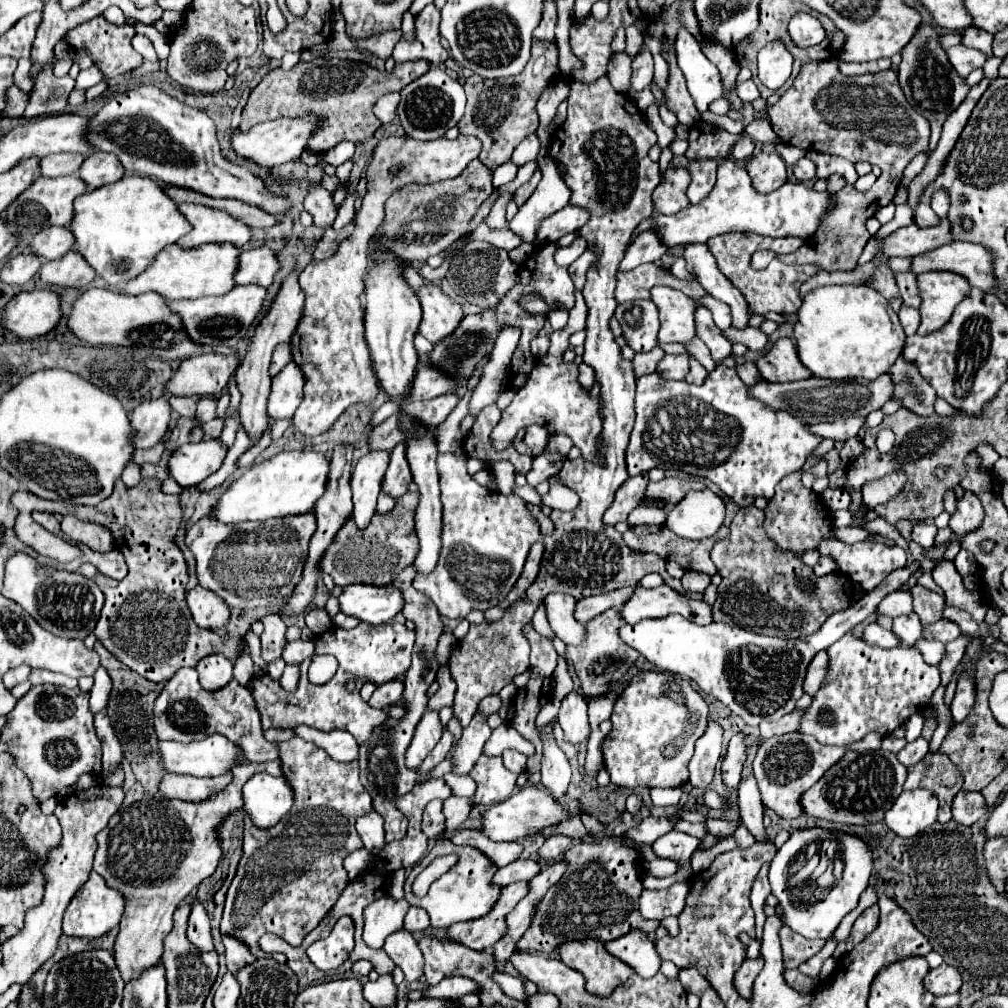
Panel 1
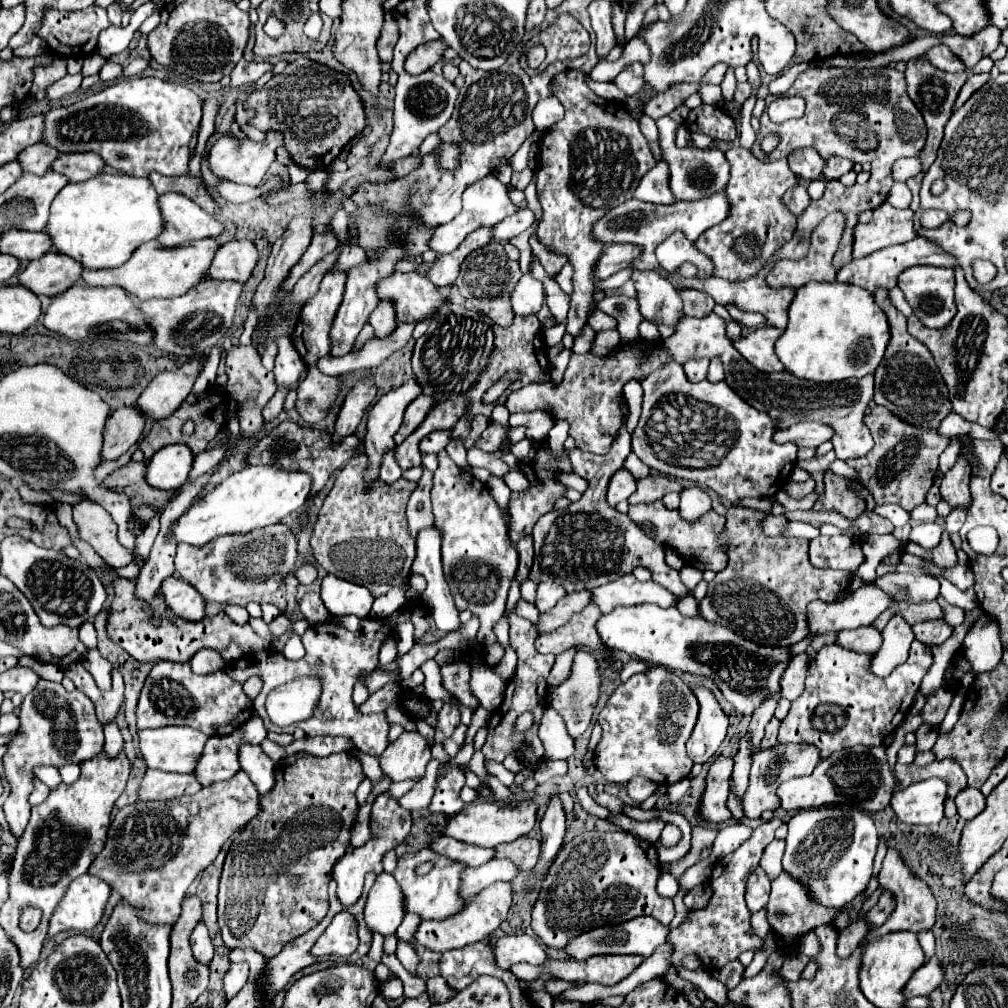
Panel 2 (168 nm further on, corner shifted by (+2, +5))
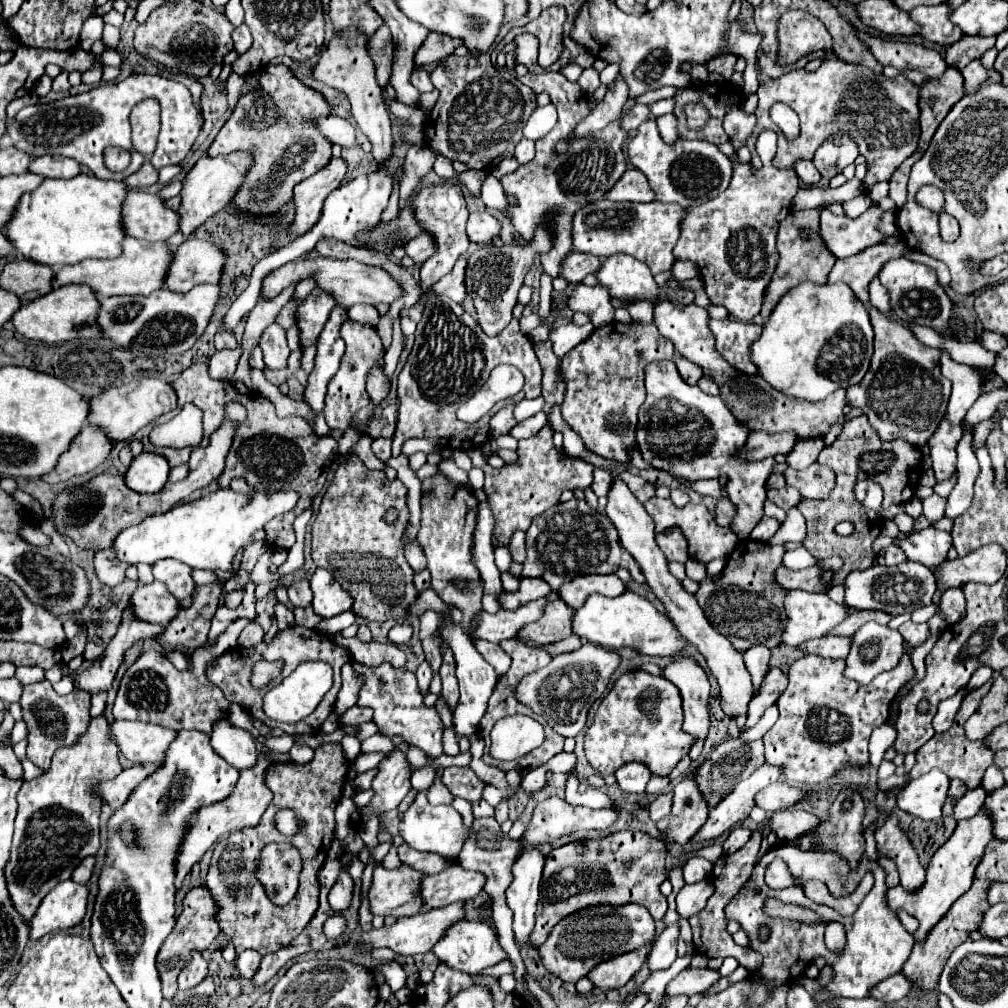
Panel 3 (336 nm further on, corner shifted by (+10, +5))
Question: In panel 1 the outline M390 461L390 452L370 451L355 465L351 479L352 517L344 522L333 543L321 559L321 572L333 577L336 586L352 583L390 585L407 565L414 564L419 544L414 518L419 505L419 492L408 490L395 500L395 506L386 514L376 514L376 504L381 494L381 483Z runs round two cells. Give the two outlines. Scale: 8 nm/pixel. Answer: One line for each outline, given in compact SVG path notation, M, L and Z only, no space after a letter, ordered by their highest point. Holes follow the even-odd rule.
M370 451L362 456L355 465L351 479L352 519L360 530L366 529L373 515L381 494L381 483L390 461L390 452Z
M408 490L395 500L395 506L390 512L373 515L368 527L362 530L349 517L323 555L321 572L331 575L335 585L343 588L352 583L384 586L392 584L403 568L414 564L414 558L418 555L414 518L419 500L419 492Z

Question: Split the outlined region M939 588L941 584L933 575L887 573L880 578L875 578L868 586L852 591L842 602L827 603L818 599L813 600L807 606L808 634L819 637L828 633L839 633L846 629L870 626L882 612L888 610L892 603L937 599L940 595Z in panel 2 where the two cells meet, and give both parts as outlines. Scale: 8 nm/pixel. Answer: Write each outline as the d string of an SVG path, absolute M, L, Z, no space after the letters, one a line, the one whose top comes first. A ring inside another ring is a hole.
M900 572L885 574L871 581L882 592L893 598L894 603L900 601L932 600L939 597L941 584L933 575L903 574Z
M870 584L859 590L852 591L842 602L827 603L818 599L813 600L807 606L808 634L814 634L819 637L828 633L839 633L846 629L870 626L882 612L888 610L892 603L894 601L891 596Z

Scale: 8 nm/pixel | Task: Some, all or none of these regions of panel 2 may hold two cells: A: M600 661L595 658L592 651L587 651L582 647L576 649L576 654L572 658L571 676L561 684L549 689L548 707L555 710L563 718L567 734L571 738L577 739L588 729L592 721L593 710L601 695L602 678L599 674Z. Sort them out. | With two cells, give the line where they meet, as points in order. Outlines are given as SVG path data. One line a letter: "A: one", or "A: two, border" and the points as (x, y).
A: one

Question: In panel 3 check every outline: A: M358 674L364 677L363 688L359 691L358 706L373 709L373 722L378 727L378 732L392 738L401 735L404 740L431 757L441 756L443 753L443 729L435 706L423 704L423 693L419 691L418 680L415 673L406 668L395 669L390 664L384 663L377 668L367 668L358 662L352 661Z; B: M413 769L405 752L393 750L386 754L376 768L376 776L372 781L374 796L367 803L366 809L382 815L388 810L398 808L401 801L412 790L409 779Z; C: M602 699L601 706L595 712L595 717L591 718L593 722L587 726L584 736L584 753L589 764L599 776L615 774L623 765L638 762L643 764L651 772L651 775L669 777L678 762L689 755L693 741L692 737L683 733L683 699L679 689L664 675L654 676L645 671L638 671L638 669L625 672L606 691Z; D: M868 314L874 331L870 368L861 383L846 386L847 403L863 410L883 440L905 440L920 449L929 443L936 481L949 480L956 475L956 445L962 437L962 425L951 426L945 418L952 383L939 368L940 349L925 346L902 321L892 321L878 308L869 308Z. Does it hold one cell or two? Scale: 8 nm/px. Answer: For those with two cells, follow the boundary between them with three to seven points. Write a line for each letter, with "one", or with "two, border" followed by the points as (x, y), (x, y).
A: one
B: one
C: one
D: two, border (944, 417), (928, 438), (928, 442)

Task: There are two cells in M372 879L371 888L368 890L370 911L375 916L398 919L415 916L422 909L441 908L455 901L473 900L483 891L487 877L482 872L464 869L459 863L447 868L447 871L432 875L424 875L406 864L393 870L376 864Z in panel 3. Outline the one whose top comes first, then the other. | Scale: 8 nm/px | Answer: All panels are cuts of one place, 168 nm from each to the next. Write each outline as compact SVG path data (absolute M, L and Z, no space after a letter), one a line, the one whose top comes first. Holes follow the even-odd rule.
M459 863L437 874L424 875L420 884L424 909L446 907L455 901L473 900L483 891L487 877L482 872L464 869Z
M376 864L368 890L370 911L383 918L391 916L398 919L417 915L424 909L420 891L423 878L423 872L406 864L393 870Z

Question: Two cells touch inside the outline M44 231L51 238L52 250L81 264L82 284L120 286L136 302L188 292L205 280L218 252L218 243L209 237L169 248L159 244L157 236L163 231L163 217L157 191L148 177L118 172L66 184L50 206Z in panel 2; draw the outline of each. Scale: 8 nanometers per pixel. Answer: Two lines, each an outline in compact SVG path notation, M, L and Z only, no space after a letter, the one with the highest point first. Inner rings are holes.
M118 172L100 173L83 182L69 182L58 196L55 196L44 231L51 238L52 250L69 256L81 264L83 269L99 271L122 267L135 249L149 240L157 239L159 233L163 231L163 217L159 211L157 191L148 177L128 176Z
M214 238L190 240L182 246L169 248L159 244L158 239L153 239L135 249L122 267L99 269L99 271L83 269L80 279L85 286L120 286L136 302L181 296L205 280L215 252L218 252L218 243Z

